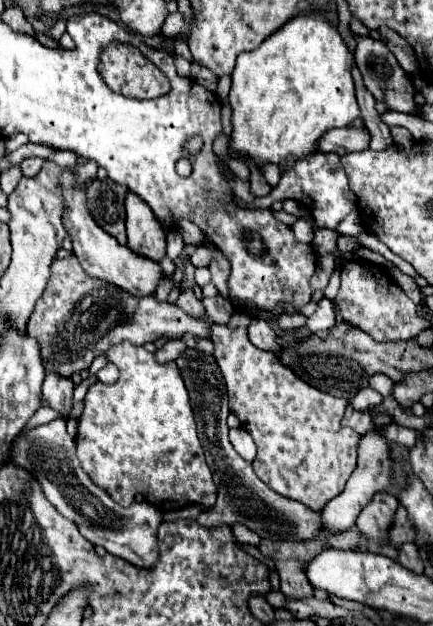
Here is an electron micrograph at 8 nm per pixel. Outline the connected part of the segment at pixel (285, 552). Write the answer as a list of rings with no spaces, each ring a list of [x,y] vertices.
[[[262,539],[258,545],[260,553],[276,563],[282,593],[288,599],[306,599],[314,597],[314,587],[308,583],[304,575],[304,565],[320,551],[328,549],[324,539],[306,541],[306,543],[290,543],[290,541],[268,541]]]

